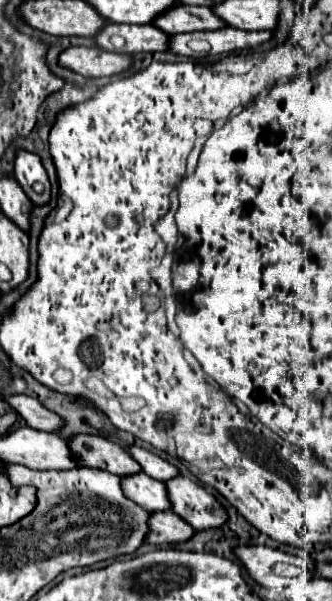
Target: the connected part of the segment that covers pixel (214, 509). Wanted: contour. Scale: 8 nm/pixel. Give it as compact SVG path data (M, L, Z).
M177 475L165 485L167 497L171 501L171 511L185 519L193 529L221 527L227 521L225 509L209 491L199 487L195 481Z

